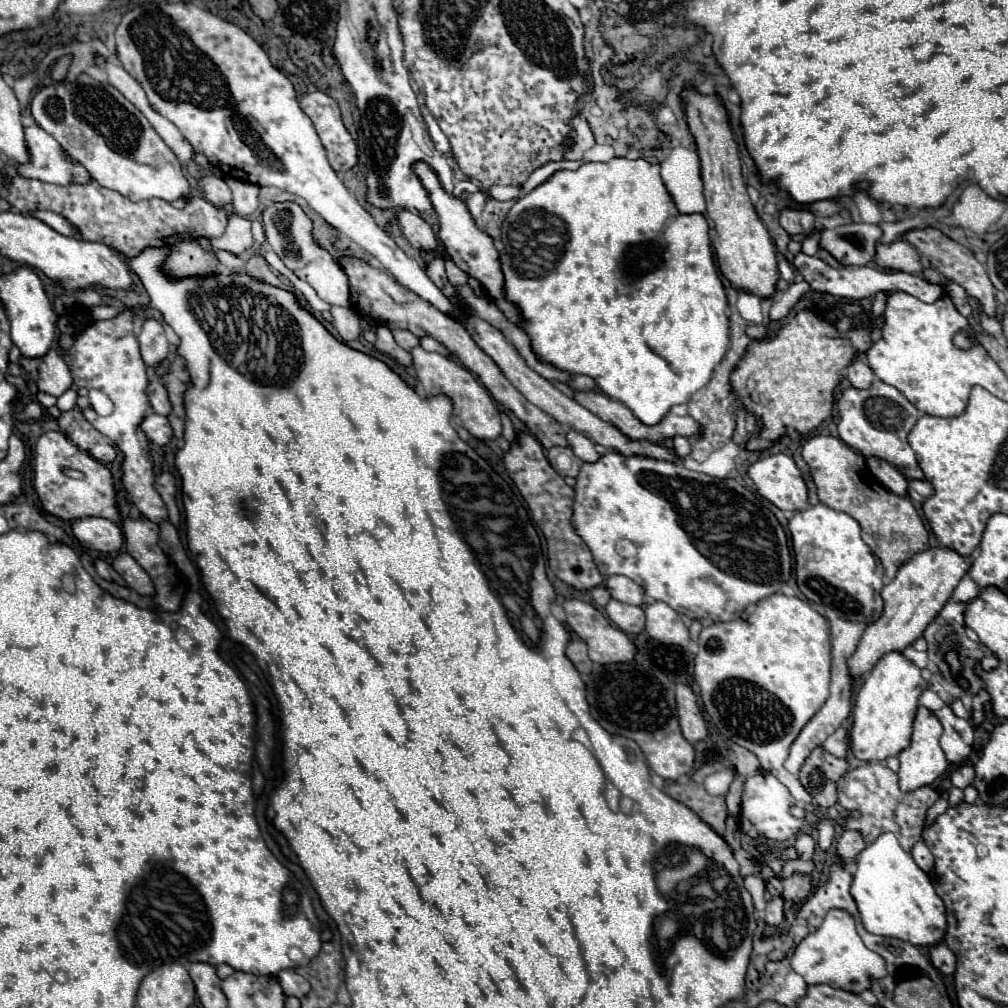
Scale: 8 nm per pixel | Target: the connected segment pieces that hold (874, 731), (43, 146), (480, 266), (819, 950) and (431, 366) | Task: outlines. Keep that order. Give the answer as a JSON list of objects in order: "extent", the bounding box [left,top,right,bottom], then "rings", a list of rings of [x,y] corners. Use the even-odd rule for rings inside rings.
[{"extent":[851,652,927,760],"rings":[[[889,652],[875,664],[875,668],[865,676],[853,708],[851,748],[859,760],[885,760],[907,748],[911,742],[911,724],[915,720],[917,700],[925,688],[927,682],[921,676],[921,668],[901,652]]]},{"extent":[19,128,91,186],"rings":[[[25,128],[25,140],[31,162],[19,166],[19,174],[23,178],[37,178],[59,186],[91,182],[91,174],[77,160],[65,156],[59,142],[43,132],[43,128]]]},{"extent":[415,162,519,324],"rings":[[[417,162],[415,164],[415,172],[417,176],[421,178],[423,186],[427,188],[429,196],[431,196],[431,204],[439,216],[439,240],[445,244],[449,256],[453,258],[453,262],[471,278],[479,280],[481,286],[485,288],[487,296],[497,304],[497,308],[515,324],[519,324],[519,312],[515,312],[515,308],[511,308],[511,304],[507,304],[507,300],[503,300],[503,274],[499,272],[499,254],[493,246],[493,240],[481,232],[475,222],[471,220],[471,214],[467,212],[467,206],[463,204],[463,200],[447,194],[443,190],[443,186],[439,184],[439,178],[435,176],[435,172],[423,164],[423,162]]]},{"extent":[791,910,885,994],"rings":[[[829,910],[823,924],[811,932],[803,942],[797,946],[791,958],[793,970],[805,978],[807,984],[827,984],[833,988],[841,988],[847,992],[861,994],[869,990],[871,976],[885,976],[885,960],[871,952],[855,930],[855,920],[849,912],[843,910]]]},{"extent":[411,346,501,440],"rings":[[[415,346],[411,350],[411,356],[413,356],[417,378],[423,384],[423,388],[431,396],[439,396],[439,394],[449,396],[453,400],[453,414],[461,418],[463,428],[467,428],[471,436],[479,440],[495,440],[501,434],[501,418],[499,418],[497,406],[489,396],[487,388],[483,388],[483,384],[477,382],[477,378],[469,370],[465,370],[463,366],[455,364],[453,360],[437,352],[425,352],[421,346]]]}]

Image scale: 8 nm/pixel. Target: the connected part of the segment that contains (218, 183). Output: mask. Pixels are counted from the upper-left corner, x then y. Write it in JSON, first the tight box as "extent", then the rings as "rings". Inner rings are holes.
{"extent":[199,176,233,208],"rings":[[[205,176],[203,180],[199,180],[199,188],[205,192],[207,202],[211,202],[217,208],[225,208],[225,206],[229,206],[233,202],[231,190],[229,190],[229,186],[225,184],[223,178]]]}

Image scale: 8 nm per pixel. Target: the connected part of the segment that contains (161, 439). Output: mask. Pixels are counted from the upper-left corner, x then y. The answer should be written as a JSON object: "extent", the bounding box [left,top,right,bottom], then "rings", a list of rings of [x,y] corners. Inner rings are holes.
{"extent":[141,414,173,446],"rings":[[[149,414],[145,416],[143,424],[141,424],[143,432],[147,434],[147,438],[159,446],[165,446],[171,436],[173,436],[173,430],[171,430],[171,424],[165,416],[159,416],[159,414]]]}

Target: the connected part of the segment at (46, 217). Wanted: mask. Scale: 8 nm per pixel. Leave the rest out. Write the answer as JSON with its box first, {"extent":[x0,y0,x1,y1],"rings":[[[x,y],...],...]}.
{"extent":[29,210,79,238],"rings":[[[35,210],[35,212],[29,212],[29,216],[39,218],[41,222],[45,222],[47,226],[51,226],[53,230],[57,230],[57,232],[63,234],[63,236],[75,236],[75,238],[79,238],[79,232],[77,232],[61,214],[47,212],[47,210]]]}

